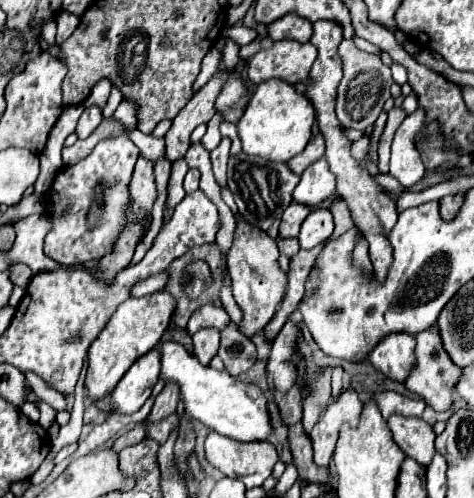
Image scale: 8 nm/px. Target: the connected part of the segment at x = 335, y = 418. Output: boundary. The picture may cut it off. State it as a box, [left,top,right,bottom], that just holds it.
[310,388,364,466]

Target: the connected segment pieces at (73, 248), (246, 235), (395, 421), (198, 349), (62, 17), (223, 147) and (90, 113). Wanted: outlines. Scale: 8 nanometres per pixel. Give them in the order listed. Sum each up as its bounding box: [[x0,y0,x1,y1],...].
[[44,98,138,266],[226,214,288,336],[388,414,436,466],[192,328,220,364],[56,11,80,44],[210,136,230,186],[76,104,102,140]]

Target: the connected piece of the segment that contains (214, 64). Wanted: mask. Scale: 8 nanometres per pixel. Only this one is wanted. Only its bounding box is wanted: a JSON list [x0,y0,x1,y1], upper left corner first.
[194,46,222,92]

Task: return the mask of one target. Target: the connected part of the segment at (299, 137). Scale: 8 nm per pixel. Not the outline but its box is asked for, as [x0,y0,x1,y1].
[238,78,312,162]

